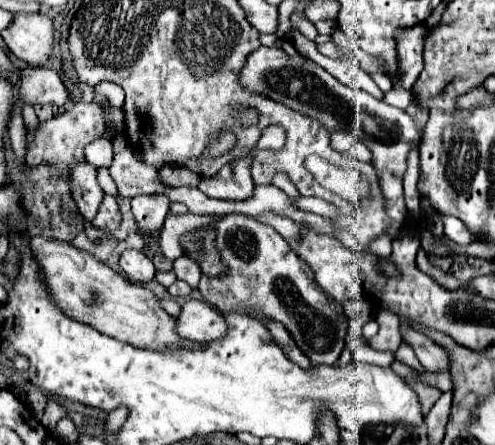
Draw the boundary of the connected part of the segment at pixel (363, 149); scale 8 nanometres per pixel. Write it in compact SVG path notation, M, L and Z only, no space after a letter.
M355 142L355 144L353 145L353 150L349 152L349 156L351 156L353 160L371 162L371 152L369 152L369 148L367 148L365 144L361 144L361 142Z

